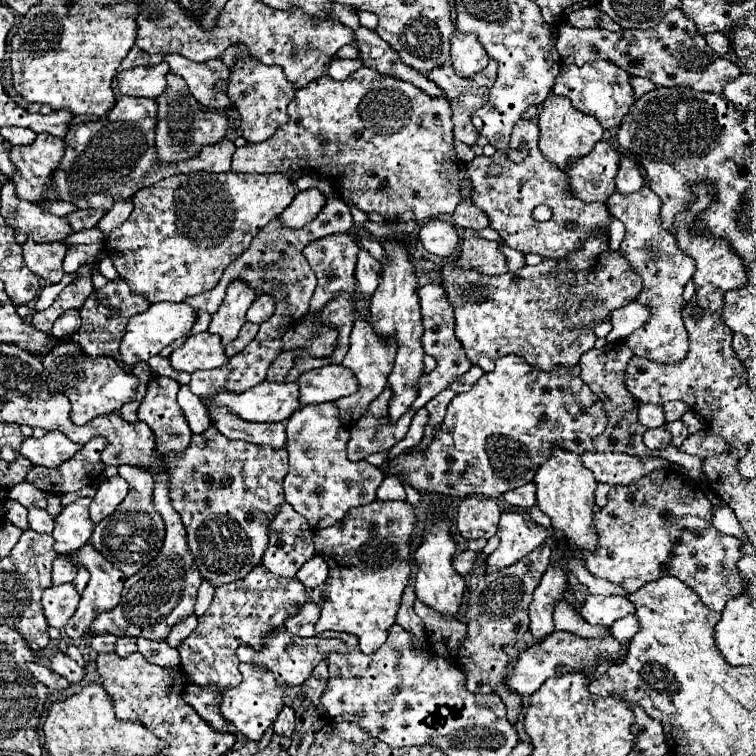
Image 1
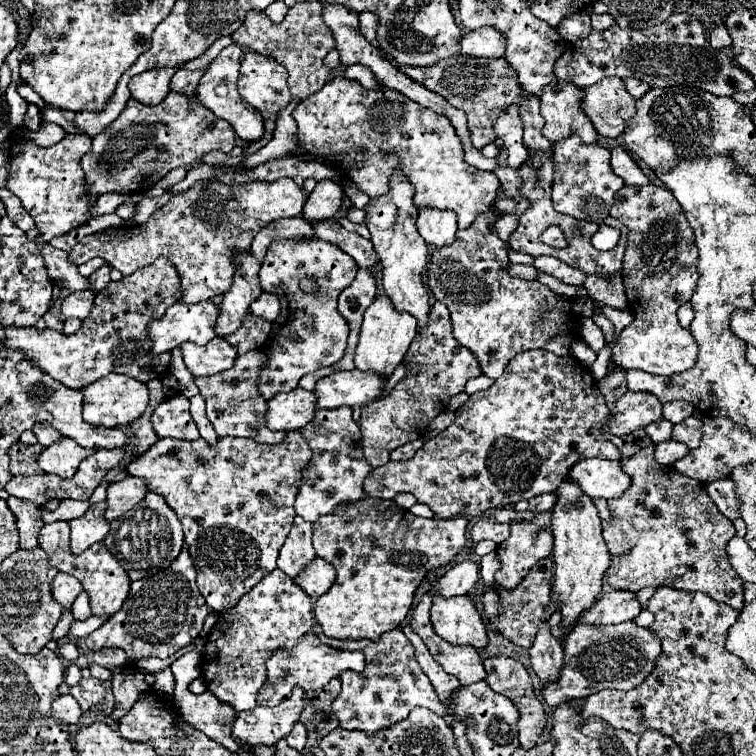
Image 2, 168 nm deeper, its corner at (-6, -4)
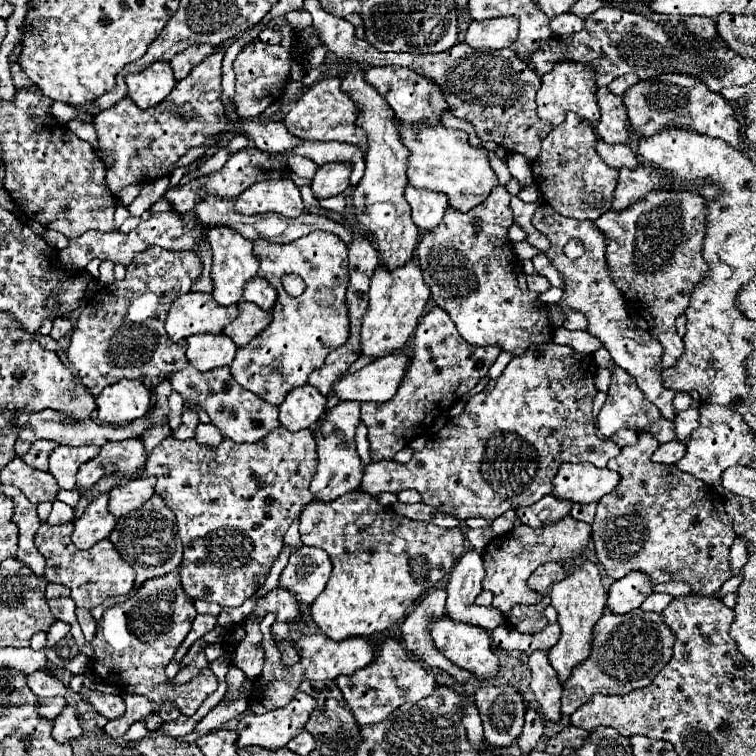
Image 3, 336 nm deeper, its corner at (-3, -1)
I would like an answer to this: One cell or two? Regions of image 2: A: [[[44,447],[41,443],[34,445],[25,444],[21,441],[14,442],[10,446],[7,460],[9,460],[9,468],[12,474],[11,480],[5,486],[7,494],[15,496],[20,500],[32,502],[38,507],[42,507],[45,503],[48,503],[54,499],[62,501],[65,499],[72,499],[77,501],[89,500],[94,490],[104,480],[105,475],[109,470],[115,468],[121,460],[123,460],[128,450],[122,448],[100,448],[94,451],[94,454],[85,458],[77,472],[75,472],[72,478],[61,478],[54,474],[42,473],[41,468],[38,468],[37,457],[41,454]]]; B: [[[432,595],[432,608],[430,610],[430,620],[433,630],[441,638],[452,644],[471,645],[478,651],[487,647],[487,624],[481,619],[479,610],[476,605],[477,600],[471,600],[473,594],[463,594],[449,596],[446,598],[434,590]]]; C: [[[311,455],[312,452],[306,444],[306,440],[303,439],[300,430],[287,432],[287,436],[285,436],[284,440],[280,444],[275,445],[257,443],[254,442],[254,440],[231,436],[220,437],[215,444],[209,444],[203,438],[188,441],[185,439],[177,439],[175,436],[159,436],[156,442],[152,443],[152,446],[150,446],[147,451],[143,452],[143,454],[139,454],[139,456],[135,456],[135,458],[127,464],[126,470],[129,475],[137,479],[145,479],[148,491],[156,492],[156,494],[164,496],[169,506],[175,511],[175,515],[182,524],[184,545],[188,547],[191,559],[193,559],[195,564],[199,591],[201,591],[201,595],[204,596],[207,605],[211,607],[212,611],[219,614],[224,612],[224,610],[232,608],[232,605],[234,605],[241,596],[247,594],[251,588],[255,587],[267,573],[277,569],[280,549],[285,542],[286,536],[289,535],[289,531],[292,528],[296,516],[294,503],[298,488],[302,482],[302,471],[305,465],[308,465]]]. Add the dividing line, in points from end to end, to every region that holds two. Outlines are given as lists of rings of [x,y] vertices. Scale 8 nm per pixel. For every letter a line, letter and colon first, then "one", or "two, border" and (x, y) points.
A: two, border (42, 473), (27, 475), (12, 476)
B: one
C: one

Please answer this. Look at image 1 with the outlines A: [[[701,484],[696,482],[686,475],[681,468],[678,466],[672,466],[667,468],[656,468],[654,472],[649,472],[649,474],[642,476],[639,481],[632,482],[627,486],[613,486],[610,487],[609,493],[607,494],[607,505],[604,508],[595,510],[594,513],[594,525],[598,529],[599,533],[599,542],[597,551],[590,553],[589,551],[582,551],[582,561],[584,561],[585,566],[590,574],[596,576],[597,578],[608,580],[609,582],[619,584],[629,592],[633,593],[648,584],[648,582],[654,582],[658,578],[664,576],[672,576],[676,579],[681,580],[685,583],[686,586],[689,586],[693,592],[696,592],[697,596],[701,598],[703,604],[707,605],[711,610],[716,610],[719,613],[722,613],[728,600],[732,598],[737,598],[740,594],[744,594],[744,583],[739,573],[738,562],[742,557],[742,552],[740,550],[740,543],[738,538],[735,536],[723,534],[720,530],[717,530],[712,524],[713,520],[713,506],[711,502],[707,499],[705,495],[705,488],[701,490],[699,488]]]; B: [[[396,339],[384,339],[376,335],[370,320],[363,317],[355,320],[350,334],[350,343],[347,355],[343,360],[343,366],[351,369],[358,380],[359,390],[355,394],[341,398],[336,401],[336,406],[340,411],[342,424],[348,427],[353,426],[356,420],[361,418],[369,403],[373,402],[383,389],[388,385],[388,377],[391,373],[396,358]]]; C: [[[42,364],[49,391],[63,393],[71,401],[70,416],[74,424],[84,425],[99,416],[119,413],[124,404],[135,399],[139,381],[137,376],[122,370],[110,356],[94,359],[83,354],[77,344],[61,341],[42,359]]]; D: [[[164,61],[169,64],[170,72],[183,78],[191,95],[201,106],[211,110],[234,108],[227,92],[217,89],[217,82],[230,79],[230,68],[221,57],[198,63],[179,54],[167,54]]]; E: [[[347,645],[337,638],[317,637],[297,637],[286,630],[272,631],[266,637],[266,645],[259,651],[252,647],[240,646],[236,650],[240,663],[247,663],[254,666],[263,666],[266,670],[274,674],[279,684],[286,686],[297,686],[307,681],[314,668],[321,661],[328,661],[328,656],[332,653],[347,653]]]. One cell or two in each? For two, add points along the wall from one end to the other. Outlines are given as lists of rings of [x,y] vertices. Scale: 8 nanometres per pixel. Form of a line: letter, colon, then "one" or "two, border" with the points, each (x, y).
A: one
B: one
C: one
D: one
E: one

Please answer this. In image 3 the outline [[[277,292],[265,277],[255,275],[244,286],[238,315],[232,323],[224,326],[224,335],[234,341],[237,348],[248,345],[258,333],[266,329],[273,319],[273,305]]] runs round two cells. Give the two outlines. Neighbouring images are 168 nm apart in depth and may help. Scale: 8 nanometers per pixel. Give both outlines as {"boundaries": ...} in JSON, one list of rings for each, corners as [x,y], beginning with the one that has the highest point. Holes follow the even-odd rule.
{"boundaries":[[[[255,275],[254,278],[249,281],[249,284],[244,286],[242,292],[242,300],[254,305],[258,305],[260,309],[265,311],[272,311],[273,305],[277,299],[277,292],[265,277]]],[[[241,300],[238,304],[238,315],[232,323],[224,326],[224,335],[234,341],[237,348],[248,345],[258,333],[266,329],[273,319],[272,311],[260,309],[254,303]]]]}

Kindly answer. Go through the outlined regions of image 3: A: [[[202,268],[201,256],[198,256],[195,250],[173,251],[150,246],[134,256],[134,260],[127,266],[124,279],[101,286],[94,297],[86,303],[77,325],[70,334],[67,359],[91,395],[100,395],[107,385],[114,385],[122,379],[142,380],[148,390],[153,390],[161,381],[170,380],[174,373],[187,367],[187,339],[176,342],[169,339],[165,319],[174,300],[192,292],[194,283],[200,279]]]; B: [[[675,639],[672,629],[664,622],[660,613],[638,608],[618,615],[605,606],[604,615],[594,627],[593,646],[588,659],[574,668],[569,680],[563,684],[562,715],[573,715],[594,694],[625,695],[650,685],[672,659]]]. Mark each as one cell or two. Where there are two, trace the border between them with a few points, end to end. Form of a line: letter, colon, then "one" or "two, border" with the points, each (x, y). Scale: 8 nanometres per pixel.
A: one
B: one

